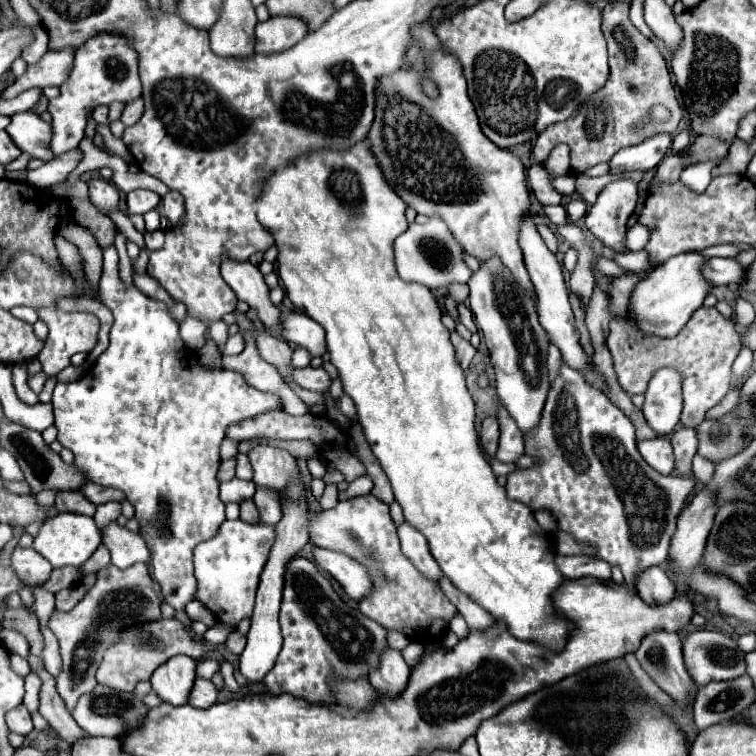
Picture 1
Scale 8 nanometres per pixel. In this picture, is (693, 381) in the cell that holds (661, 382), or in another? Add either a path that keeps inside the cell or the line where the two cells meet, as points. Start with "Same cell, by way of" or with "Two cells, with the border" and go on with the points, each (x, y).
Two cells, with the border (645, 394), (650, 379), (652, 379), (652, 377), (660, 369), (675, 369), (680, 374), (683, 390), (683, 409), (680, 415), (680, 425)

